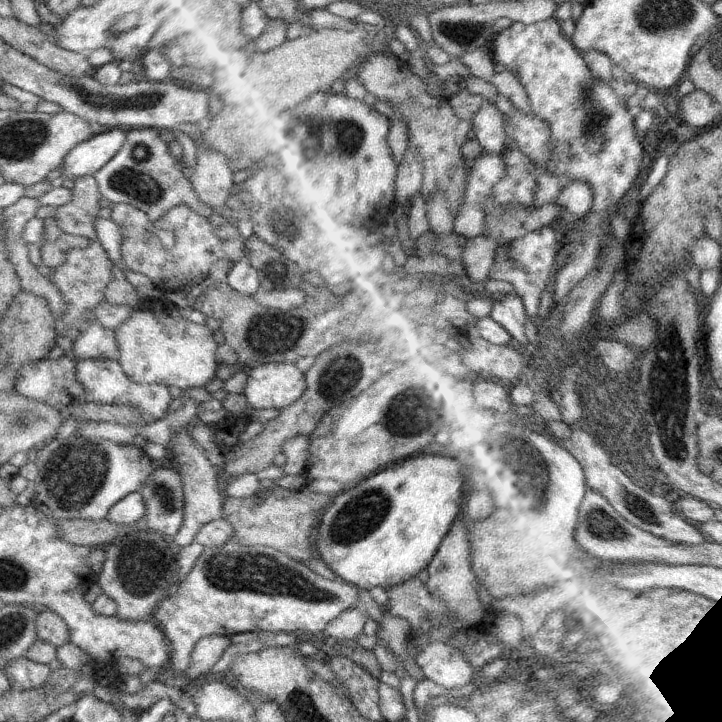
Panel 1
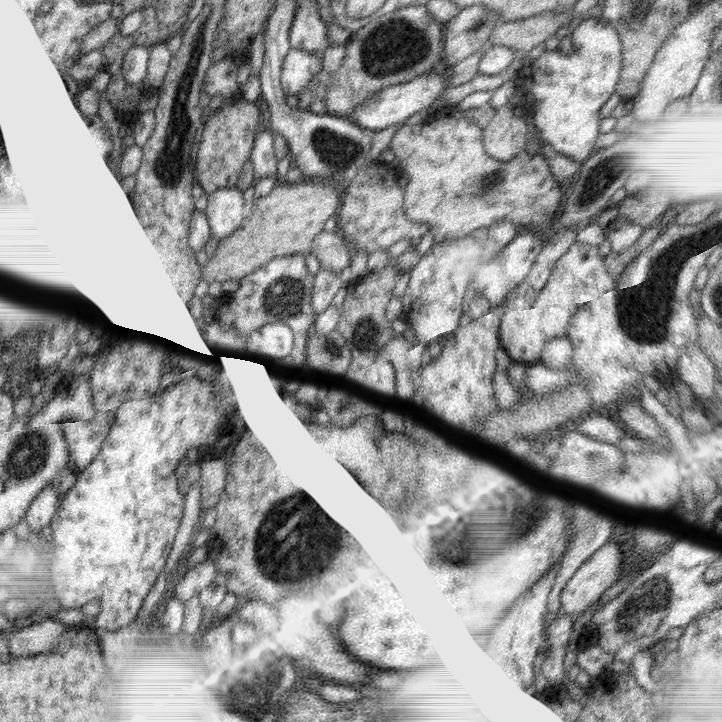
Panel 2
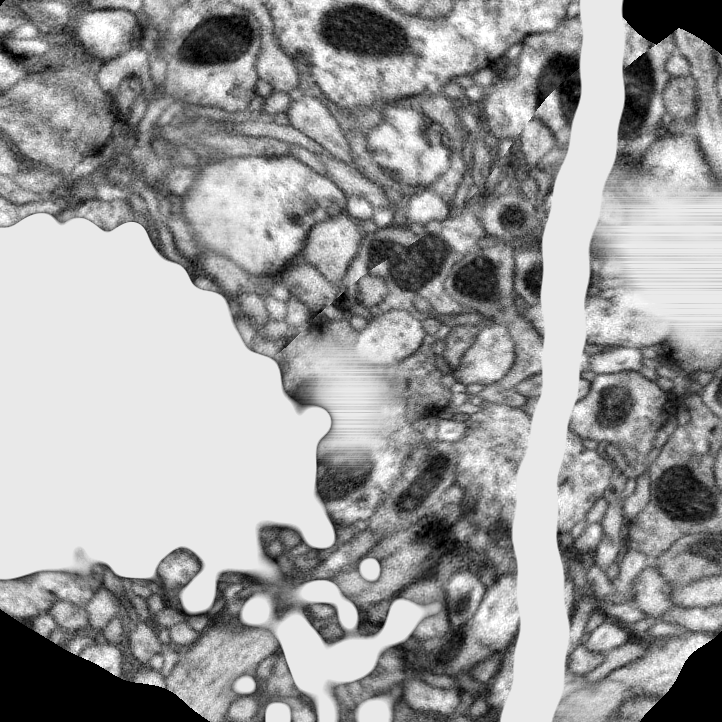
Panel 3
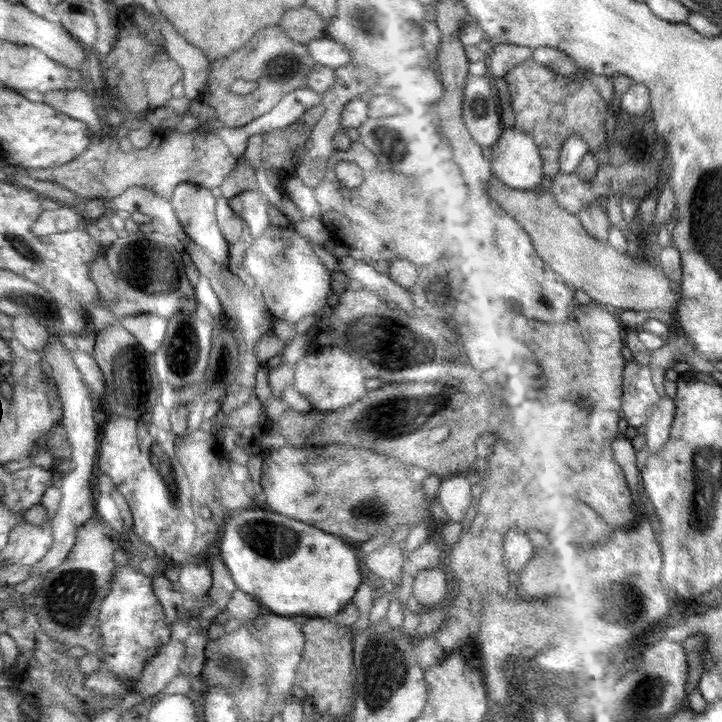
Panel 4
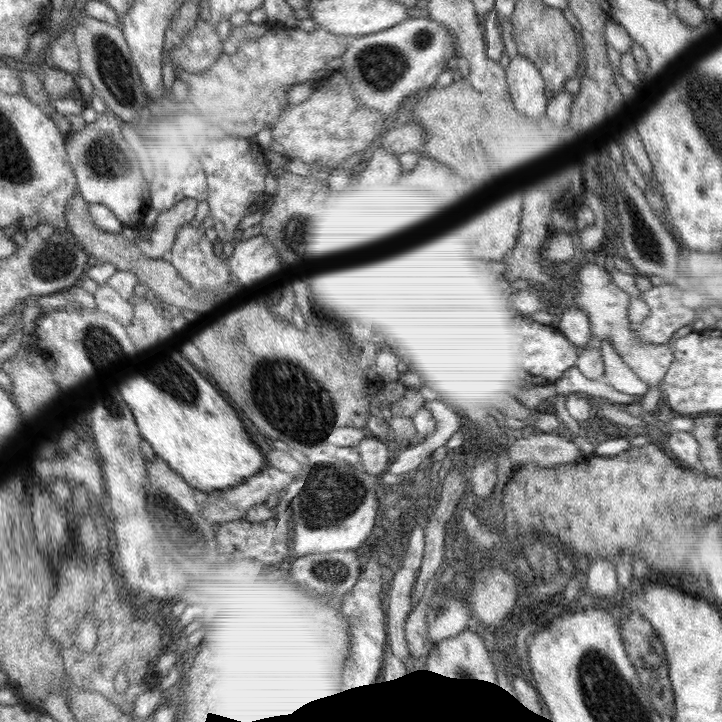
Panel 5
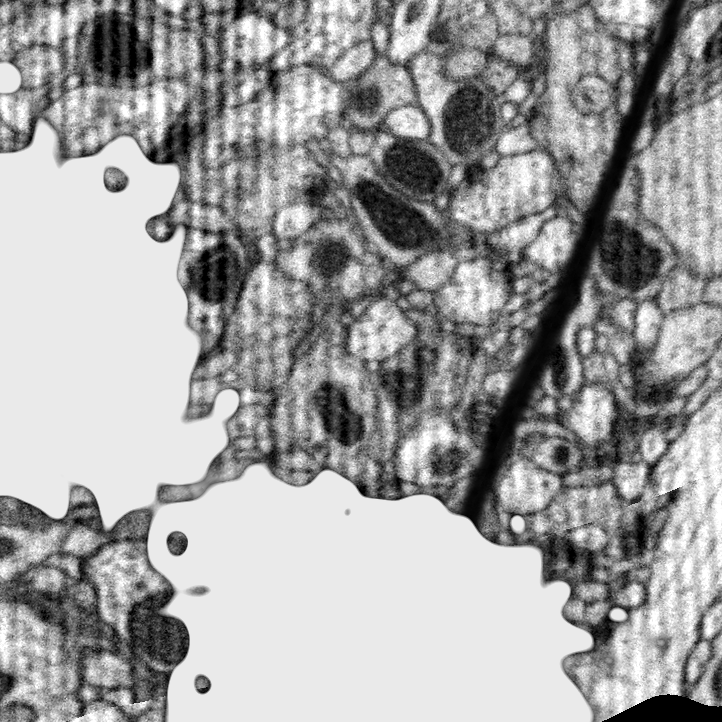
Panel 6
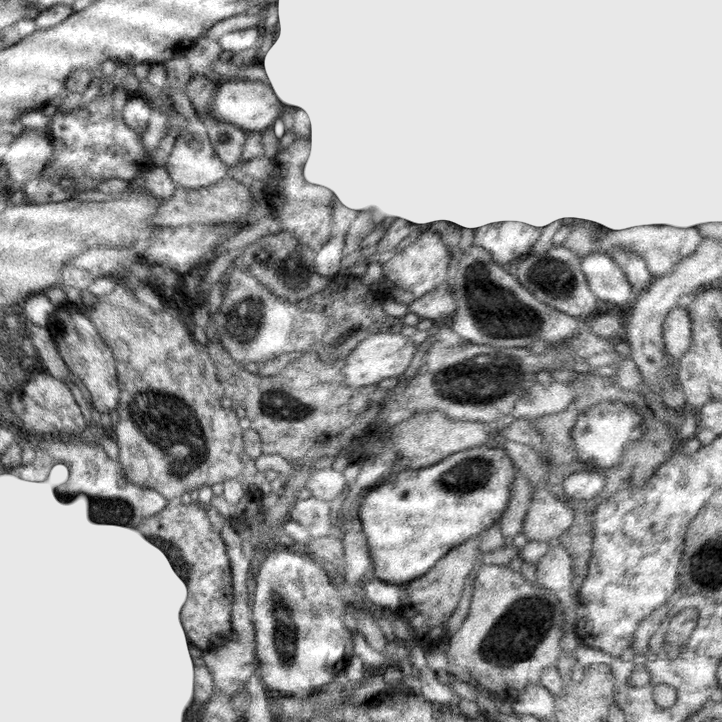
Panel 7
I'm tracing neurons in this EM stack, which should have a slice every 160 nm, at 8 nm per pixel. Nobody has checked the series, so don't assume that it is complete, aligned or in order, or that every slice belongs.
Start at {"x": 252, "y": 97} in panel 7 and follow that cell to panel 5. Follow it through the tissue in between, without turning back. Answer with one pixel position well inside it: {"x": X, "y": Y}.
{"x": 358, "y": 13}

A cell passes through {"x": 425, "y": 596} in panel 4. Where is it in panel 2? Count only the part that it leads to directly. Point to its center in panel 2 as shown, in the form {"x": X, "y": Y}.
{"x": 216, "y": 648}

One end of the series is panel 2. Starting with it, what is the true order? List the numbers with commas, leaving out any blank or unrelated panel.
2, 5, 1, 4, 6, 7, 3

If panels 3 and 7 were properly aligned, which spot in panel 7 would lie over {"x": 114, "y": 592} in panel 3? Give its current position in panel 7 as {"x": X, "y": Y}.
{"x": 66, "y": 412}

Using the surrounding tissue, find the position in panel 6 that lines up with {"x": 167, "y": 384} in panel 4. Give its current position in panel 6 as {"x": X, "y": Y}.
{"x": 367, "y": 145}

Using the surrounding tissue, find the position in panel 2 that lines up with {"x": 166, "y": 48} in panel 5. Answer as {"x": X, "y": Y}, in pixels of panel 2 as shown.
{"x": 548, "y": 152}

